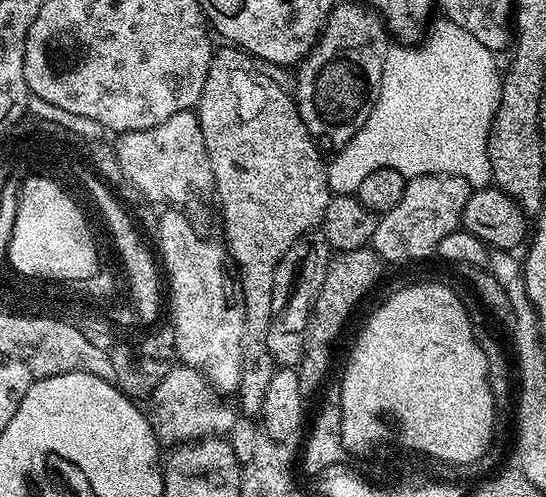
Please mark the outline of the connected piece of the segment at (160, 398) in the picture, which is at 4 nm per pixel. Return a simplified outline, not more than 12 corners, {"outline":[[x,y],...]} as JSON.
{"outline":[[170,367],[145,408],[172,448],[232,433],[238,409],[198,370]]}

